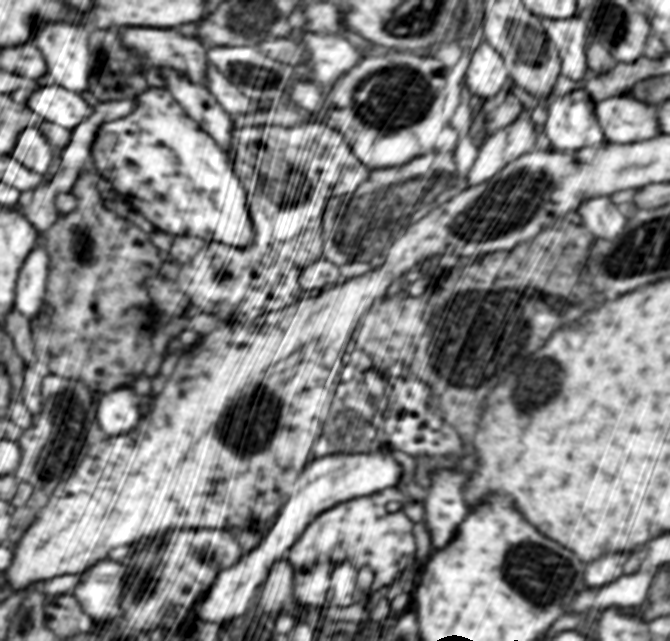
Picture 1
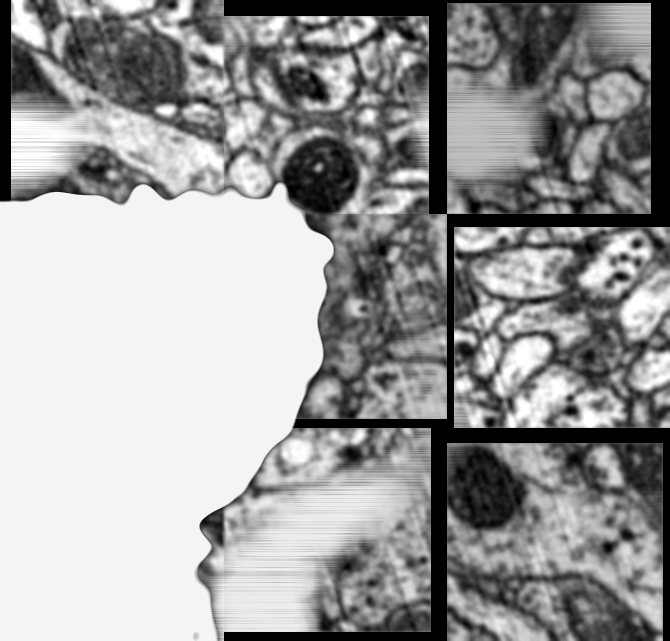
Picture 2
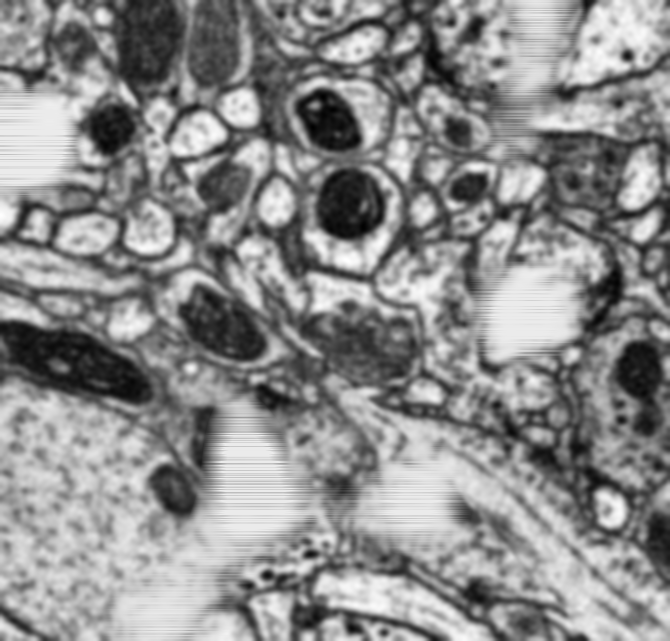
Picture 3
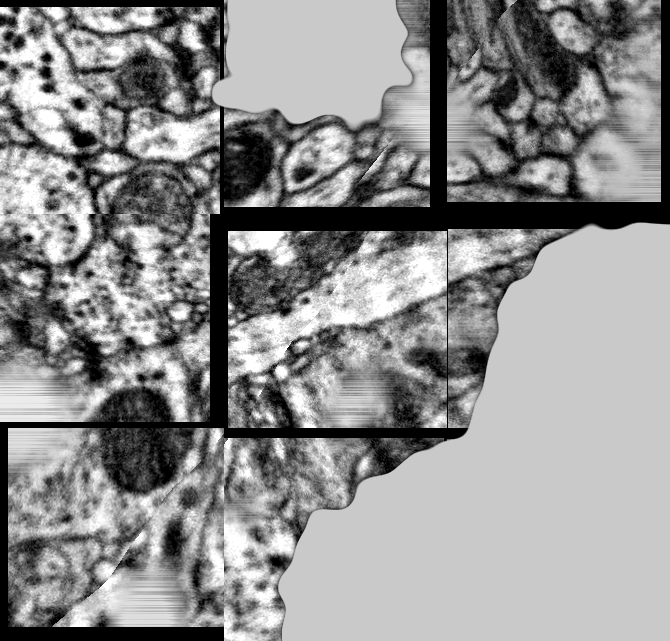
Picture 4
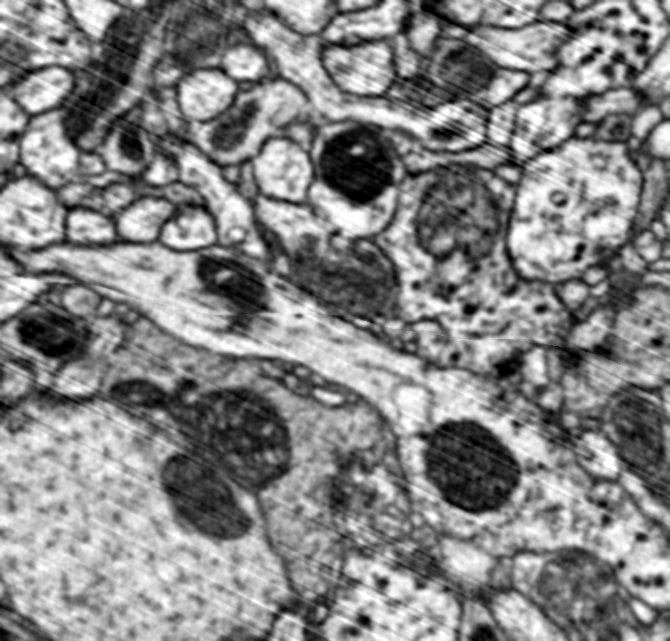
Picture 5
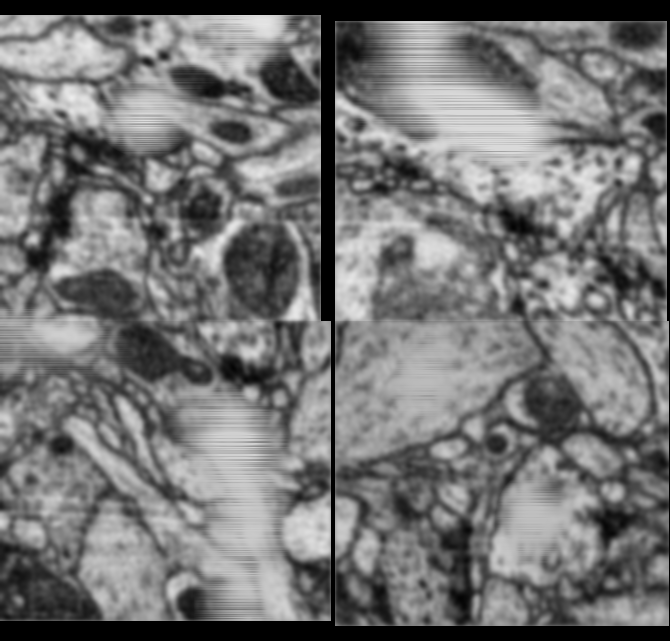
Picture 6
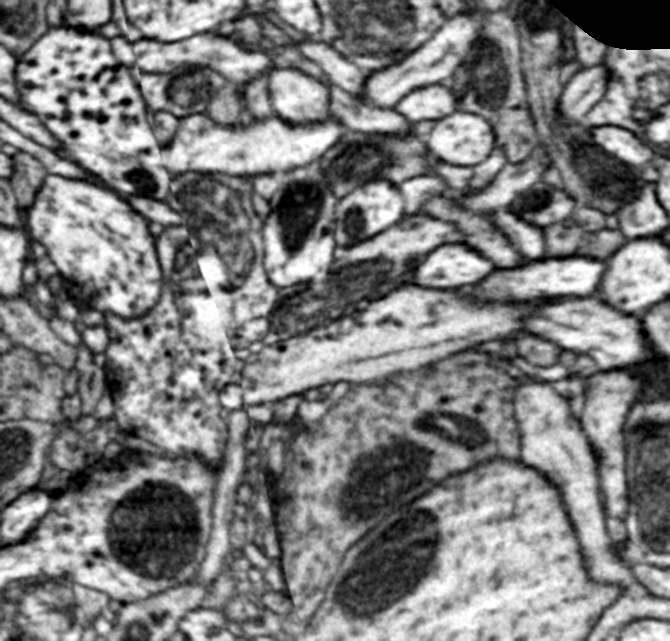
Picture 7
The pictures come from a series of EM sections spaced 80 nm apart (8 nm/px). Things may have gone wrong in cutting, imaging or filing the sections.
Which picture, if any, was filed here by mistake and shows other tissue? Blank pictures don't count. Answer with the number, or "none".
6

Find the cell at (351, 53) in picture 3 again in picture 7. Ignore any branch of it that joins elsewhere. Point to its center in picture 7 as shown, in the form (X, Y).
(295, 7)

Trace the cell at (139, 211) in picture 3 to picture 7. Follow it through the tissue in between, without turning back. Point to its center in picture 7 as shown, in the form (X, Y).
(454, 266)

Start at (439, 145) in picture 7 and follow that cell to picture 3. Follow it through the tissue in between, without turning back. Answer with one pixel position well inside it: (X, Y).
(198, 132)

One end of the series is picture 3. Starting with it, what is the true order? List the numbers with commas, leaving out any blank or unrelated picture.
3, 1, 2, 5, 4, 7

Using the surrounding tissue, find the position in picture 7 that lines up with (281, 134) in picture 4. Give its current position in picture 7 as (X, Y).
(341, 179)

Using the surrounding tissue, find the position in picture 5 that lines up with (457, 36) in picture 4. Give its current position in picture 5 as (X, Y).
(170, 64)

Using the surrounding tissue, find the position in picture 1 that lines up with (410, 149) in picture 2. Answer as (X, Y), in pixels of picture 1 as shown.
(273, 79)

